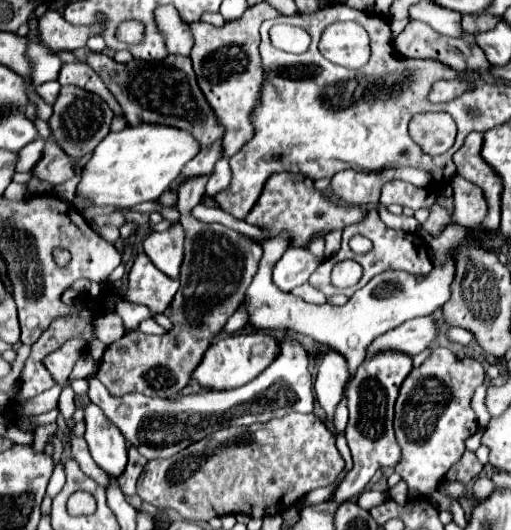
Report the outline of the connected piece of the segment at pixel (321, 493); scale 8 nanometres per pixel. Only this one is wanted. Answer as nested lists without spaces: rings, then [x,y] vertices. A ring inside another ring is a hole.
[[[342,471],[334,483],[331,485],[328,485],[326,487],[317,488],[315,490],[312,490],[308,494],[306,494],[304,503],[300,505],[301,509],[304,509],[305,507],[309,505],[314,505],[317,503],[321,503],[323,501],[326,501],[328,497],[331,495],[331,492],[343,481],[343,479],[346,476],[346,472]]]

